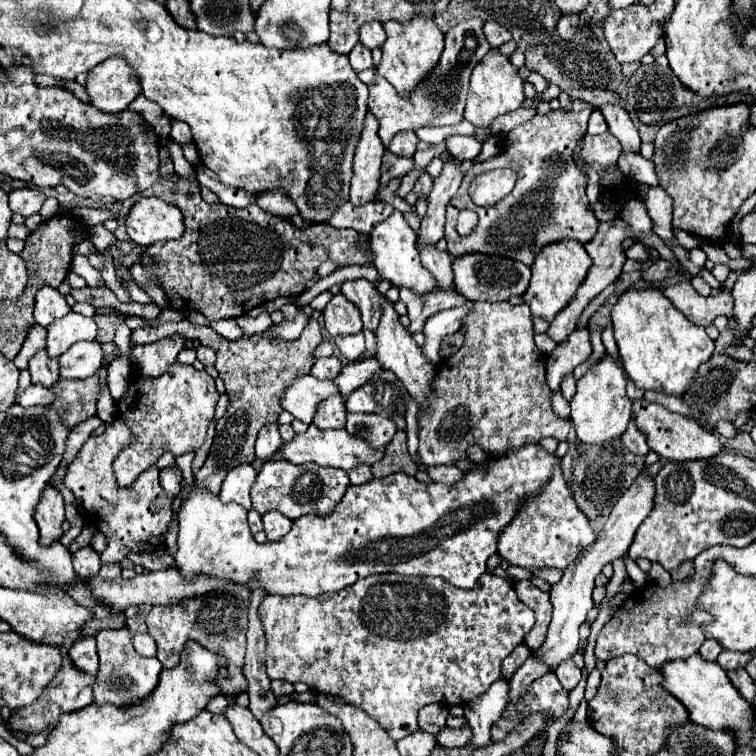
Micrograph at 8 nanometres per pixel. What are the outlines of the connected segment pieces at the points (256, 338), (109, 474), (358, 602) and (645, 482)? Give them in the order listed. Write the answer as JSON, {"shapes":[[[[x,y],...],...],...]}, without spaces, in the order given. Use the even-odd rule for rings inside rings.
{"shapes":[[[[188,320],[180,322],[164,322],[158,328],[138,328],[130,336],[130,344],[142,346],[148,342],[156,342],[168,336],[186,336],[194,338],[202,346],[208,346],[216,352],[216,370],[220,372],[220,378],[224,380],[226,394],[230,396],[230,404],[226,414],[218,420],[216,424],[216,440],[212,444],[210,456],[206,458],[204,466],[196,472],[196,484],[202,488],[208,488],[210,492],[218,494],[220,484],[228,470],[240,466],[242,462],[252,462],[254,456],[254,442],[262,426],[272,424],[278,420],[280,412],[284,410],[280,404],[282,392],[298,378],[310,374],[310,368],[314,364],[314,348],[322,342],[320,326],[316,320],[310,320],[308,326],[304,328],[302,336],[298,340],[274,340],[268,338],[266,334],[252,334],[244,336],[240,340],[226,340],[218,336],[212,328],[208,326],[192,326]]],[[[114,420],[108,424],[102,436],[90,436],[88,442],[80,448],[78,456],[68,464],[64,486],[72,490],[76,500],[88,512],[88,524],[94,524],[100,532],[106,534],[108,546],[100,554],[102,562],[120,562],[130,552],[152,552],[166,554],[166,534],[168,526],[174,518],[172,500],[162,492],[158,482],[158,468],[152,465],[136,478],[130,488],[120,488],[114,476],[112,462],[118,452],[132,442],[132,432],[122,420]]],[[[376,574],[358,580],[356,584],[334,592],[334,594],[322,594],[316,598],[306,598],[306,596],[266,596],[260,604],[260,620],[266,630],[266,666],[268,666],[268,676],[272,680],[286,680],[286,682],[304,682],[308,688],[314,692],[322,692],[328,696],[336,696],[346,700],[348,704],[362,708],[368,712],[372,718],[376,718],[394,740],[400,740],[408,734],[414,734],[418,730],[418,710],[426,704],[444,704],[444,706],[454,706],[454,704],[466,704],[478,696],[482,696],[492,682],[496,682],[502,676],[502,660],[520,644],[524,642],[524,636],[532,630],[536,616],[534,612],[524,606],[510,580],[494,576],[494,574],[482,574],[472,590],[462,590],[452,584],[446,584],[442,578],[430,578],[430,576],[400,576],[400,574]],[[412,624],[418,624],[422,628],[420,634],[414,638],[414,628]]],[[[642,470],[642,474],[634,480],[634,484],[620,496],[620,500],[616,502],[616,506],[612,508],[612,514],[608,518],[608,522],[604,524],[602,532],[598,534],[596,542],[590,544],[590,548],[586,548],[578,560],[574,560],[574,564],[570,564],[570,568],[564,570],[564,576],[558,584],[552,586],[550,590],[550,600],[554,606],[554,616],[548,628],[548,636],[546,642],[542,644],[542,648],[538,650],[538,656],[550,666],[556,668],[562,660],[572,658],[578,650],[578,628],[580,624],[586,620],[588,612],[594,608],[592,602],[592,588],[594,588],[594,578],[602,572],[602,568],[612,562],[614,558],[620,558],[628,552],[634,534],[638,530],[638,526],[644,522],[644,518],[650,514],[650,510],[654,508],[654,480],[652,476],[646,474],[646,470]]]]}

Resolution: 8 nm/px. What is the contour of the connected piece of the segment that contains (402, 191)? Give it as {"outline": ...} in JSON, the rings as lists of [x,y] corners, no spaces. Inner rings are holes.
{"outline":[[[412,170],[412,172],[408,172],[404,178],[402,178],[402,184],[400,184],[400,188],[396,190],[396,194],[400,196],[400,198],[406,198],[406,194],[408,192],[412,192],[412,188],[414,188],[414,182],[420,178],[420,174],[422,174],[424,170]]]}

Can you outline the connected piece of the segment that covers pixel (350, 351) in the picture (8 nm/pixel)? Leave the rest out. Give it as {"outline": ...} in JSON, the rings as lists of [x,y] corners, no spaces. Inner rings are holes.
{"outline":[[[354,334],[354,336],[338,336],[334,338],[336,340],[336,346],[338,350],[342,352],[344,358],[348,358],[350,362],[352,360],[358,360],[364,352],[364,334]]]}

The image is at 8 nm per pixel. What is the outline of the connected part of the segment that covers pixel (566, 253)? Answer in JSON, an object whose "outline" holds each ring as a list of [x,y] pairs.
{"outline":[[[560,240],[546,246],[532,264],[530,288],[522,296],[524,302],[530,306],[532,314],[542,320],[554,320],[556,314],[564,310],[566,304],[570,304],[570,300],[576,296],[576,290],[586,278],[586,272],[590,270],[590,266],[592,266],[592,260],[588,252],[576,240]]]}

